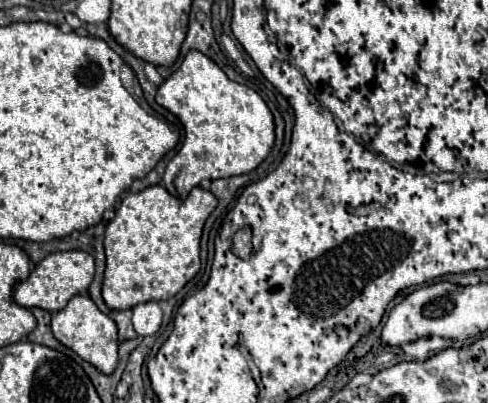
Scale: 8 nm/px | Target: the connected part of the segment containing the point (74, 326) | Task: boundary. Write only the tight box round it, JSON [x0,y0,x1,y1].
[52,295,118,375]

